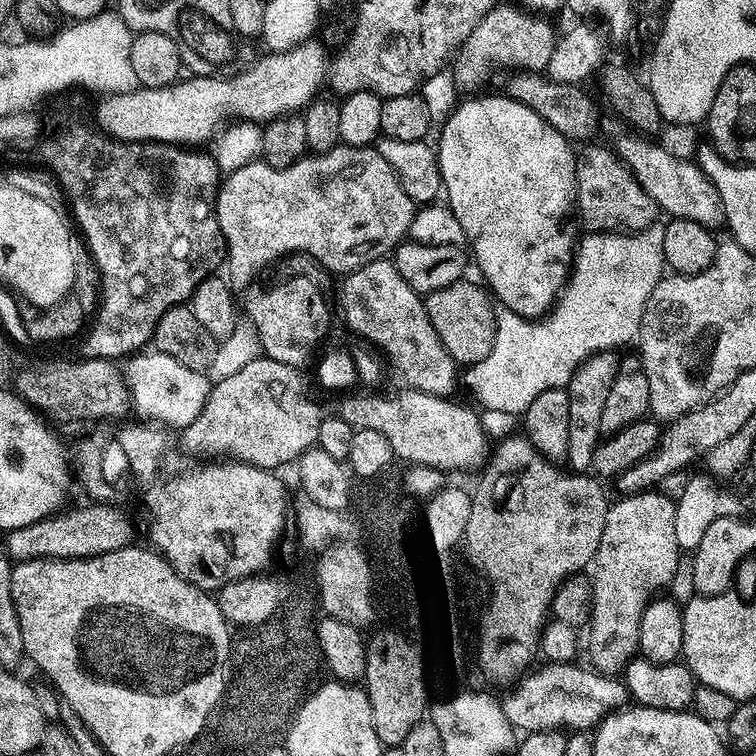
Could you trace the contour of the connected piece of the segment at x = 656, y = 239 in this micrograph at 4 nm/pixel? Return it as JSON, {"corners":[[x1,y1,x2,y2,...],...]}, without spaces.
{"corners":[[657,222,650,225,649,228,641,228,639,230,592,230,587,234,588,237,579,241,578,247,574,252,574,263,568,282,564,287,563,293,559,300,556,301,551,312,543,318,535,320,525,320,523,316,519,316,516,312,507,310,497,311,496,314,496,333,494,334,494,350,490,350,490,354,486,354,486,358,482,358,482,362,471,365,467,369,468,386,476,395,476,400,484,408,489,408,492,412,509,412,510,415,519,417,530,406,530,402,534,402,534,398,538,398,538,394,542,394,542,390,550,390,551,388,564,388,570,382,570,378,577,365,585,357,595,352,615,349,618,344,628,344,637,339,640,334,640,323,642,322,642,314,644,313,644,303,650,298,650,294,654,290,656,283,662,279,666,272,664,255,662,254,662,234,664,233,664,224]]}

